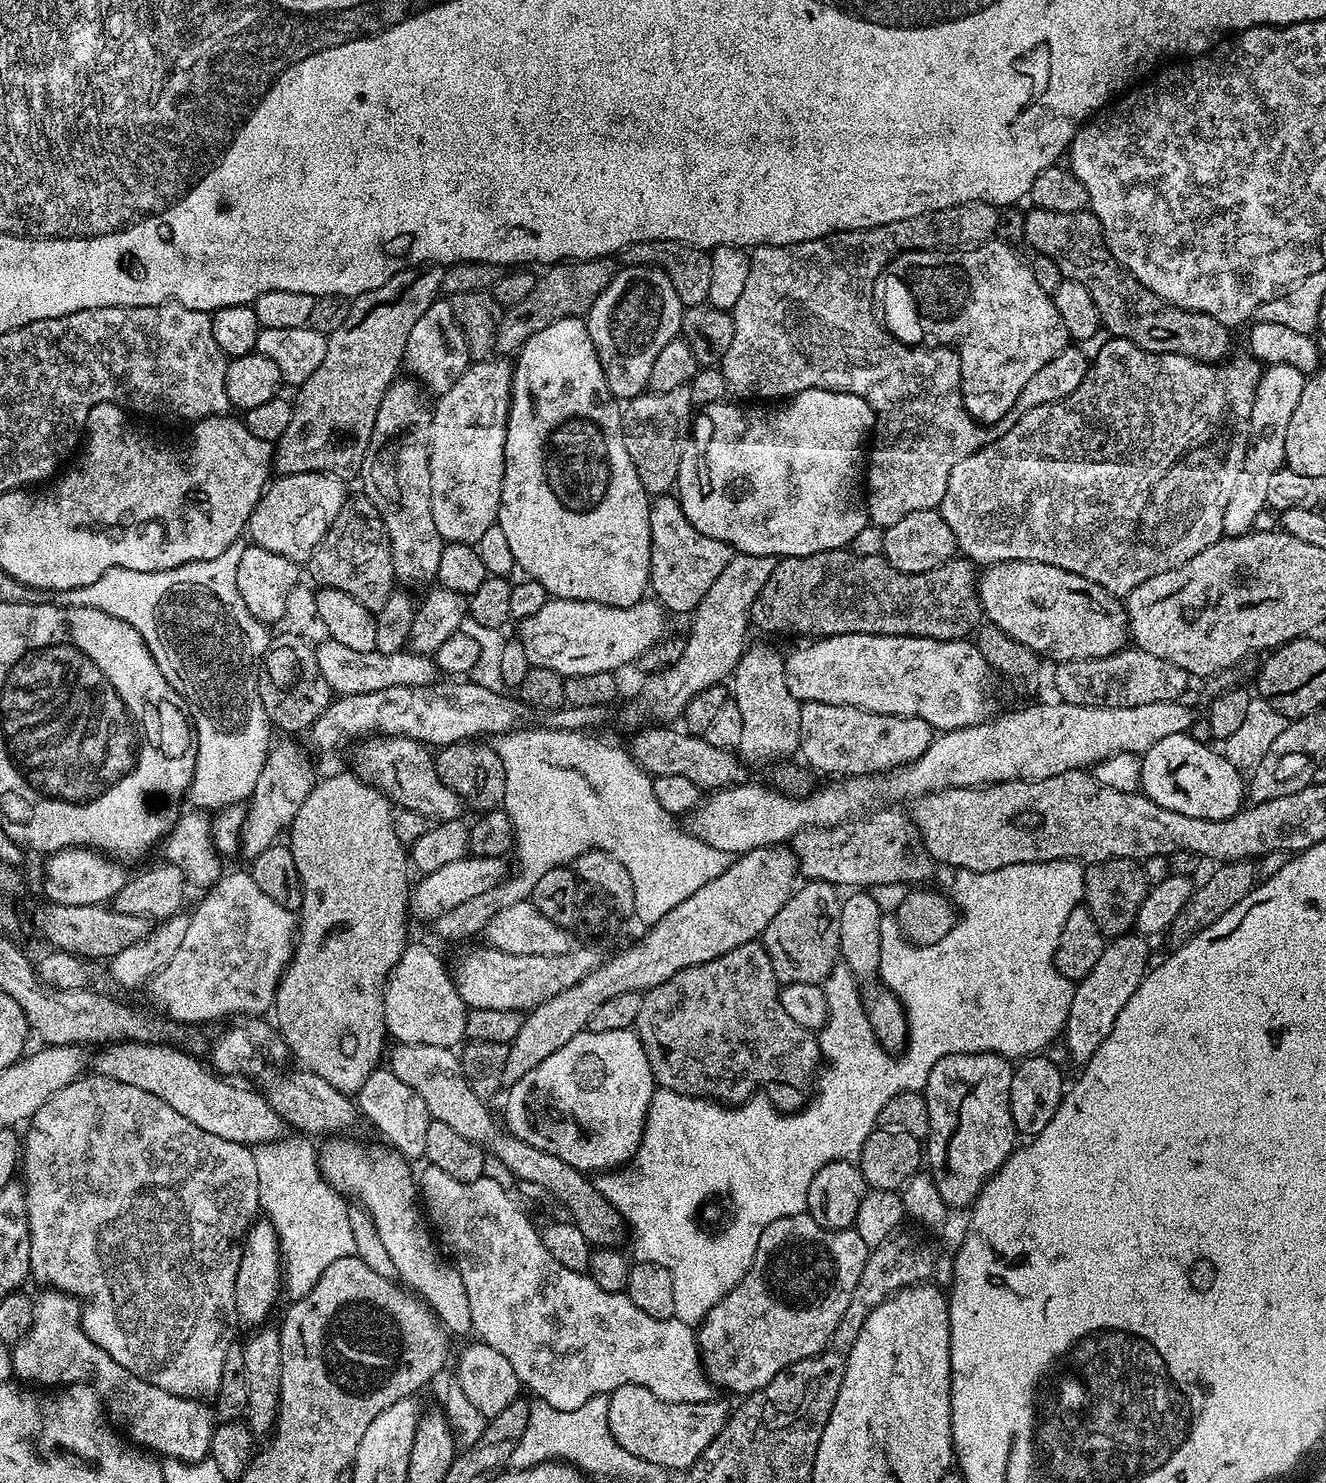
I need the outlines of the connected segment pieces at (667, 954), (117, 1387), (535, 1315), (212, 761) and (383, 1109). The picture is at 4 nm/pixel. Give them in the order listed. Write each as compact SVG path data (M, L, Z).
M791 847L759 848L737 855L729 863L728 868L722 870L722 874L718 874L718 878L714 878L714 882L706 882L706 886L702 886L702 890L694 890L694 894L690 894L690 898L686 898L686 902L678 902L678 906L674 906L674 910L670 910L670 914L666 914L658 923L651 925L645 931L648 933L637 944L622 949L617 956L612 956L609 960L607 957L590 974L586 974L586 978L582 978L582 982L570 986L570 990L562 990L562 994L554 994L554 998L531 1009L525 1015L522 1030L518 1030L518 1034L508 1044L506 1070L502 1070L504 1085L510 1086L514 1082L518 1082L518 1078L530 1074L530 1070L534 1070L534 1066L538 1066L544 1059L550 1058L550 1054L554 1054L554 1050L566 1046L566 1042L570 1042L570 1038L585 1031L590 1018L594 1018L594 1010L598 1010L598 1006L602 1006L602 1002L606 1002L607 999L627 992L643 994L648 989L674 978L674 974L678 974L678 970L686 970L690 966L710 962L751 940L759 941L764 935L766 926L770 926L770 922L774 922L774 914L778 914L778 910L782 910L784 903L792 896L794 891L792 879L797 879L797 876L797 860Z
M44 1290L41 1293L41 1296L37 1295L34 1300L34 1322L30 1326L28 1335L22 1337L17 1344L11 1345L12 1374L17 1381L27 1382L32 1386L89 1384L98 1394L100 1403L104 1405L109 1421L123 1429L131 1443L149 1453L161 1452L161 1457L183 1460L186 1464L193 1464L194 1461L205 1459L208 1456L208 1447L214 1427L214 1412L209 1405L208 1408L204 1405L207 1403L203 1399L175 1396L158 1386L150 1386L150 1382L140 1380L134 1374L130 1374L126 1366L118 1366L118 1362L114 1362L114 1358L110 1358L106 1350L98 1347L85 1334L84 1328L80 1325L82 1304L77 1297L55 1290Z
M433 1164L424 1166L424 1169L421 1172L419 1169L418 1172L418 1195L422 1201L423 1211L446 1252L446 1247L448 1247L447 1255L454 1261L458 1274L462 1278L463 1284L466 1285L466 1294L470 1298L472 1332L480 1335L477 1336L479 1343L494 1346L494 1350L498 1350L498 1354L502 1354L502 1358L506 1358L506 1362L510 1362L510 1366L514 1366L514 1374L518 1374L521 1385L526 1386L527 1391L529 1388L535 1399L544 1400L550 1406L554 1406L554 1410L578 1410L578 1406L582 1406L582 1402L586 1402L598 1394L611 1394L614 1390L618 1390L618 1386L627 1384L646 1386L646 1390L650 1390L650 1394L675 1404L678 1402L701 1404L713 1399L714 1384L701 1357L698 1336L693 1325L675 1318L670 1320L650 1318L650 1314L638 1310L638 1306L634 1306L634 1302L624 1292L602 1290L602 1286L598 1286L598 1282L591 1280L585 1273L566 1270L566 1266L562 1266L562 1262L550 1258L550 1250L546 1250L546 1246L540 1240L539 1231L535 1227L532 1229L531 1218L512 1201L512 1194L509 1189L502 1187L497 1181L492 1181L485 1175L474 1182L458 1182L458 1178L450 1178L450 1174L438 1170L438 1166Z
M243 539L235 540L222 550L222 554L218 554L218 558L195 560L170 570L143 572L111 568L98 578L98 582L90 582L90 586L78 586L54 596L55 603L62 608L98 608L124 620L134 626L146 642L158 670L162 670L168 685L186 705L194 725L196 765L186 796L190 804L192 800L191 807L196 810L217 810L226 804L247 801L268 757L268 739L274 735L260 693L260 669L268 652L270 628L246 610L246 602L242 602L242 594L238 594L236 581L238 558L242 558L245 546Z
M381 1066L366 1078L358 1093L358 1112L385 1136L387 1143L407 1156L409 1161L419 1161L426 1150L426 1130L430 1130L431 1114L426 1110L426 1102L402 1078L398 1078L387 1067Z

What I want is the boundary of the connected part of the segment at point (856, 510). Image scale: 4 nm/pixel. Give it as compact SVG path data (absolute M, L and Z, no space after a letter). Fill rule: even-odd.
M808 388L797 396L791 397L787 402L779 406L741 406L736 402L720 401L714 404L703 405L695 415L692 431L692 439L689 446L682 452L679 462L679 476L676 479L677 487L705 488L708 491L708 500L712 505L704 516L704 524L699 525L700 532L710 538L725 540L732 545L737 553L745 556L809 556L835 548L848 548L854 538L863 528L869 527L868 506L866 492L862 487L862 481L866 476L865 456L876 426L876 416L872 413L872 407L854 394L849 392L831 392L825 388Z

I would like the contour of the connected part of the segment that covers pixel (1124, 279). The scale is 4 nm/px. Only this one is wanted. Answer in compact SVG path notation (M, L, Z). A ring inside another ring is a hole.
M1029 207L1024 212L1024 239L1031 251L1046 254L1058 266L1063 279L1086 286L1090 298L1094 298L1094 306L1098 306L1103 331L1109 337L1129 340L1147 352L1185 356L1199 364L1215 364L1229 355L1229 328L1205 312L1191 312L1167 304L1158 294L1139 284L1110 254L1102 226L1091 210L1062 214Z

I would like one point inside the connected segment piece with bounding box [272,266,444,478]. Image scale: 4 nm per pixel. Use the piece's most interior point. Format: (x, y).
(334, 413)

